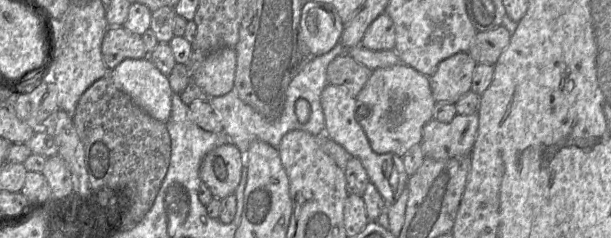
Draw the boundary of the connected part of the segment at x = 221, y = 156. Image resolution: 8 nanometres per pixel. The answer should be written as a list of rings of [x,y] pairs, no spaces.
[[[232,142],[220,145],[206,154],[200,166],[200,178],[210,189],[213,198],[222,200],[235,193],[242,175],[241,151]]]

